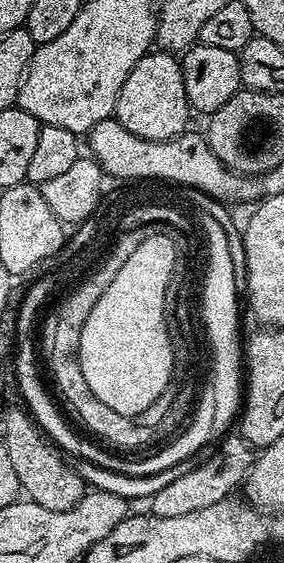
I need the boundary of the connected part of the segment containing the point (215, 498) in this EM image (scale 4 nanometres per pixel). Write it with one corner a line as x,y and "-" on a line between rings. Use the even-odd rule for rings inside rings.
240,435
226,436
220,442
221,450
214,455
210,461
205,461
202,465
194,464
175,483
163,487
151,498
152,516
170,517
171,515
187,515
191,511
203,511
203,507
211,507
211,503
219,503
230,496
233,488
240,486
245,478
249,476
249,471
253,467
255,460
254,446
250,445
244,437

